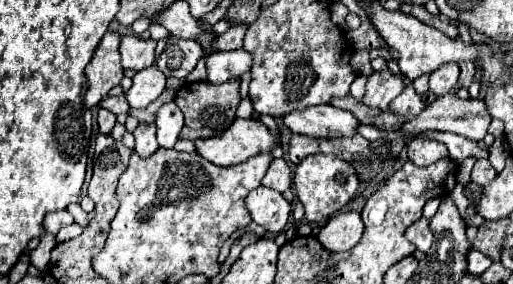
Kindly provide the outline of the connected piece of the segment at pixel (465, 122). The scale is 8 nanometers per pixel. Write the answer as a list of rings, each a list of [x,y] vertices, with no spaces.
[[[458,81],[457,85],[449,93],[445,93],[443,97],[439,97],[435,103],[427,105],[425,111],[421,115],[417,115],[417,119],[411,119],[409,123],[405,123],[401,127],[403,135],[399,139],[395,139],[395,141],[389,143],[391,145],[391,159],[399,159],[399,153],[405,147],[405,139],[409,135],[415,135],[415,133],[421,133],[421,131],[429,131],[429,129],[433,129],[433,131],[453,131],[453,133],[463,135],[463,137],[467,137],[471,141],[481,141],[485,137],[487,127],[491,123],[491,117],[489,117],[489,113],[485,109],[485,103],[481,99],[469,99],[469,101],[459,99],[457,97],[459,89],[461,89],[461,83]]]

